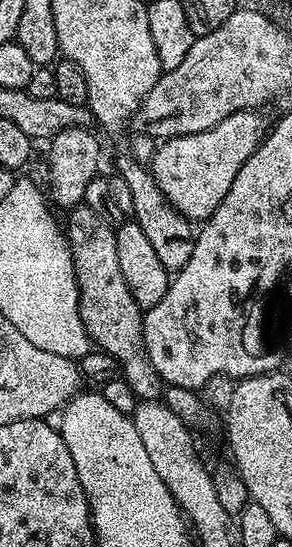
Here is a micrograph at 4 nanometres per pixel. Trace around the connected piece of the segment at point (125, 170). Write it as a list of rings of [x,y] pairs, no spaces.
[[[123,154],[120,158],[117,175],[123,179],[125,186],[129,186],[129,195],[133,198],[133,221],[137,226],[141,226],[142,233],[149,238],[150,245],[158,255],[161,265],[170,274],[179,272],[193,254],[197,232],[192,221],[186,220],[168,202],[165,194],[161,194],[161,186],[157,186],[151,172],[144,165],[131,159],[130,155]]]

